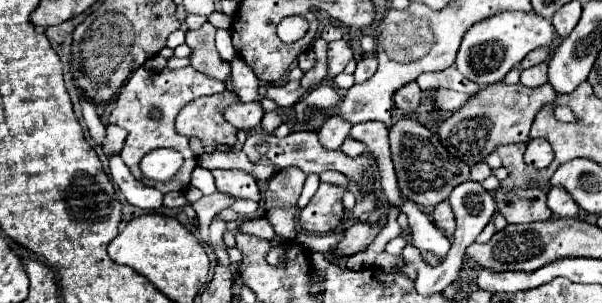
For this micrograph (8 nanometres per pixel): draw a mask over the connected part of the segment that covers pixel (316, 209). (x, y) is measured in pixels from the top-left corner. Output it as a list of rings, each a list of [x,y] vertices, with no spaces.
[[[321,182],[311,202],[301,210],[301,226],[307,232],[325,234],[339,226],[343,220],[343,198],[345,188],[337,184]]]

